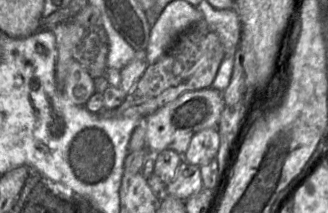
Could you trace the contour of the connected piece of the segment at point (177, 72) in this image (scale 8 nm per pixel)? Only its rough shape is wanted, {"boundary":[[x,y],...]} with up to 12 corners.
{"boundary":[[202,20],[148,65],[119,107],[92,114],[146,118],[211,87],[224,57]]}

